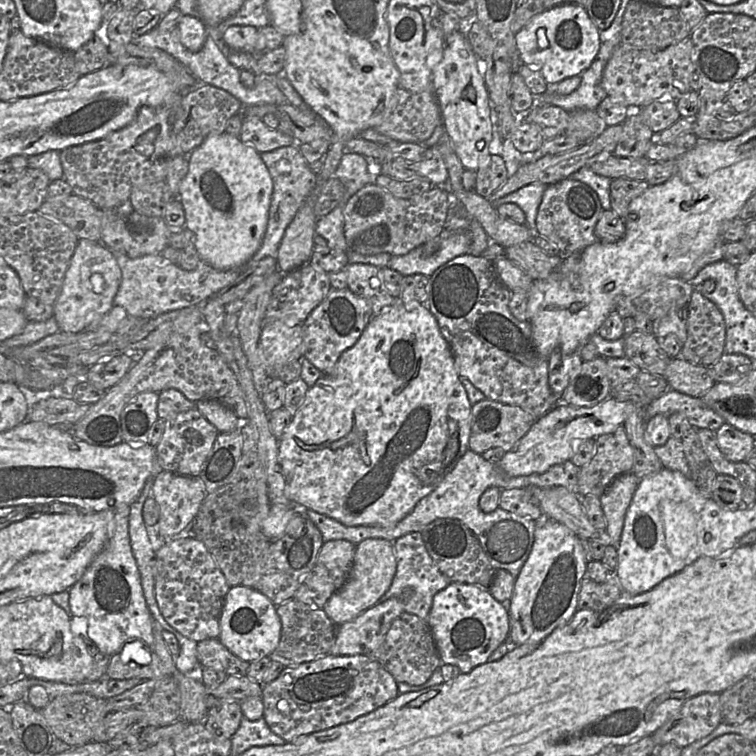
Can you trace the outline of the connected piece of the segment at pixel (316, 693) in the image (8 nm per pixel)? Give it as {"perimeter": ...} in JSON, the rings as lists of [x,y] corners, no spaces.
{"perimeter":[[[326,655],[316,660],[285,668],[280,675],[262,687],[264,716],[273,733],[287,743],[314,732],[352,722],[385,705],[399,695],[397,681],[373,657],[368,655]]]}

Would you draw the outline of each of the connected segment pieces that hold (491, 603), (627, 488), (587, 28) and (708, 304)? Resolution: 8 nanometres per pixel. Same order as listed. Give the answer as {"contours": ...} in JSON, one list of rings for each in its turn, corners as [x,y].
{"contours":[[[[452,582],[437,592],[427,623],[441,662],[457,666],[461,673],[468,673],[489,661],[492,652],[501,643],[509,641],[510,618],[506,604],[497,601],[489,589],[471,584]]],[[[633,472],[617,477],[600,496],[600,502],[606,520],[606,532],[612,545],[620,542],[624,518],[631,503],[639,479]]],[[[563,4],[534,16],[515,35],[521,63],[537,69],[547,84],[581,75],[593,62],[600,47],[600,30],[589,18],[584,6]]],[[[698,285],[694,287],[698,291],[694,291],[691,295],[690,301],[687,307],[687,338],[682,344],[680,357],[684,360],[694,364],[705,367],[711,367],[715,364],[719,358],[724,354],[724,346],[726,339],[726,327],[723,315],[719,308],[711,302],[709,299],[702,295],[702,287]]]]}

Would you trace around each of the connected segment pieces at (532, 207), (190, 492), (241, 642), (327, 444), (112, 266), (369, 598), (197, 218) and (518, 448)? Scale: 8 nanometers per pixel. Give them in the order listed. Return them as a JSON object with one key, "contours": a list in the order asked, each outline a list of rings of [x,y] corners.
{"contours":[[[[532,183],[517,191],[502,197],[493,203],[496,208],[504,204],[516,204],[525,213],[525,224],[529,229],[533,239],[539,234],[536,230],[536,216],[547,185],[542,183]]],[[[167,471],[160,472],[154,478],[151,489],[151,497],[159,506],[159,521],[152,529],[164,542],[171,541],[178,535],[191,535],[191,524],[197,516],[206,494],[205,484],[200,475],[192,477]]],[[[231,587],[220,617],[221,643],[235,656],[252,663],[270,656],[278,647],[282,624],[277,607],[261,592],[245,587]]],[[[397,303],[396,305],[392,305],[390,308],[384,308],[378,316],[375,316],[370,320],[359,340],[341,355],[334,368],[333,373],[329,375],[322,374],[320,379],[318,379],[317,382],[308,389],[302,405],[296,411],[296,413],[292,417],[290,424],[285,429],[282,437],[279,439],[278,460],[282,474],[285,478],[285,495],[291,502],[297,504],[297,506],[302,506],[305,509],[313,510],[319,514],[326,515],[346,526],[394,525],[401,519],[403,519],[409,512],[411,512],[411,510],[414,508],[419,500],[431,493],[437,487],[442,478],[455,466],[455,464],[459,460],[454,458],[457,455],[460,447],[460,431],[461,428],[467,426],[468,423],[471,426],[471,407],[472,406],[468,401],[466,392],[455,369],[453,356],[449,345],[439,329],[436,318],[429,311],[428,307],[420,306],[416,308],[406,308],[403,303]]],[[[79,239],[66,271],[61,292],[54,306],[54,318],[60,331],[79,333],[94,328],[114,306],[114,297],[122,280],[116,255],[100,241]]],[[[370,538],[356,545],[353,568],[345,584],[336,591],[322,608],[337,625],[354,620],[374,606],[389,589],[396,572],[393,542],[381,538]]],[[[227,132],[207,137],[188,154],[189,169],[180,183],[178,198],[185,210],[185,228],[192,233],[202,261],[218,270],[244,267],[261,246],[268,222],[273,181],[260,153],[240,137]]],[[[611,397],[593,407],[559,403],[534,423],[514,448],[504,454],[498,465],[511,477],[544,473],[556,464],[571,460],[585,441],[609,434],[622,426],[632,410],[632,402],[621,402]]]]}

